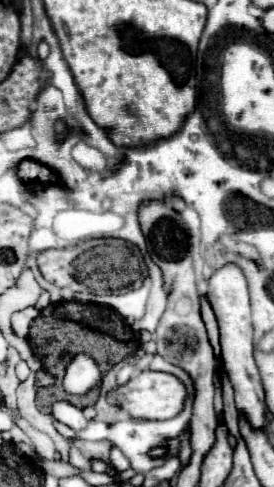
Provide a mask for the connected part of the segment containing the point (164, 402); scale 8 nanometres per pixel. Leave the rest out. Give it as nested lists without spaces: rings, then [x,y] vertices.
[[[142,371],[140,375],[132,377],[126,385],[118,385],[108,393],[108,403],[122,407],[136,419],[170,419],[182,411],[186,397],[184,385],[170,373],[160,371]]]

